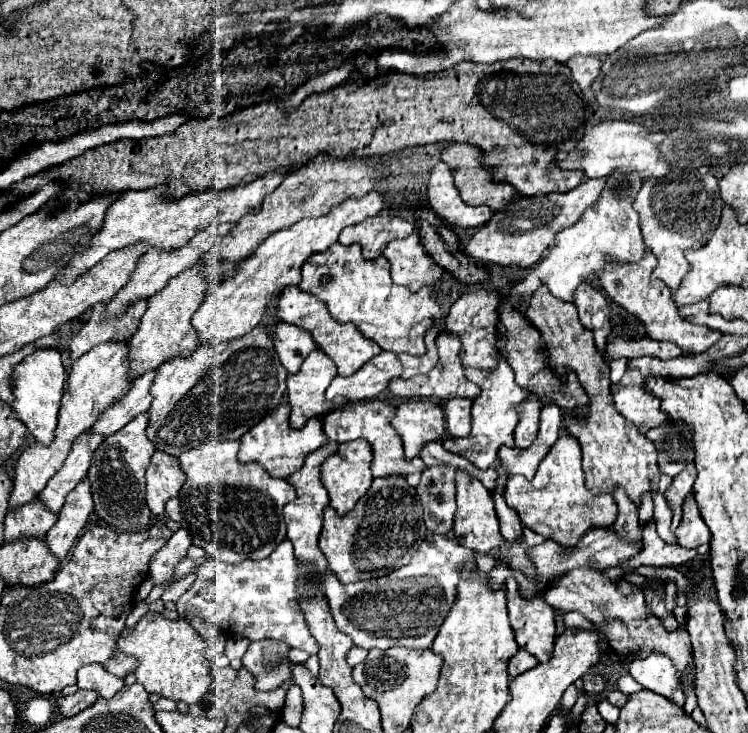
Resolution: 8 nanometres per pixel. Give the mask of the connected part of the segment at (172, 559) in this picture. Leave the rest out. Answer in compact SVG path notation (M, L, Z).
M180 528L154 554L154 558L150 562L150 578L156 576L156 582L152 580L154 586L164 586L164 584L170 584L174 580L174 568L178 566L180 560L186 558L188 546L190 546L190 536L184 528Z

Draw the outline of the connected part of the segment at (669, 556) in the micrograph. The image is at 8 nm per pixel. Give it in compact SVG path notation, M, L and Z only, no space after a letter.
M646 524L644 528L644 548L638 556L624 560L620 566L624 570L634 570L642 564L650 566L682 566L696 556L696 550L686 550L678 544L666 544L658 532L656 524Z

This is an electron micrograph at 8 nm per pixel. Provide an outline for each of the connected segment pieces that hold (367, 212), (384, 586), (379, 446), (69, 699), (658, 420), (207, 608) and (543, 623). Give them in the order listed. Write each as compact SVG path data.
M370 190L364 196L342 200L324 216L304 218L292 224L290 228L270 234L264 240L264 244L260 244L254 250L254 254L250 254L246 260L240 262L234 276L226 278L212 296L204 298L198 312L192 316L192 326L198 330L200 342L214 344L214 340L230 340L250 332L250 328L258 324L262 308L266 308L264 304L270 300L270 296L276 290L300 282L300 268L312 254L330 248L338 240L342 228L362 222L366 216L376 216L388 202L388 196L390 196L388 190Z
M428 534L418 546L410 564L396 568L382 578L344 584L334 576L334 572L324 570L322 574L314 576L312 586L324 592L338 630L348 634L354 646L366 650L388 650L392 646L430 648L442 620L446 618L446 612L450 610L450 604L454 602L458 568L472 572L476 568L474 552L442 534Z
M360 400L360 402L348 402L342 408L336 408L334 412L328 412L324 418L324 432L330 440L336 442L350 442L356 438L364 438L370 442L374 460L372 460L372 474L374 476L408 476L410 472L424 470L424 462L420 458L414 458L412 462L404 458L402 440L398 432L390 426L390 416L394 414L394 406L384 400Z
M78 690L76 694L66 696L66 698L60 696L58 698L58 708L60 708L60 712L64 716L76 716L78 712L90 708L94 704L94 700L98 700L98 692L92 692L92 690L82 692L82 690Z
M626 370L622 382L610 386L616 410L630 422L642 428L642 434L664 424L668 414L662 412L660 400L642 390L644 376L638 370Z
M286 538L268 558L264 560L244 560L238 566L224 564L220 560L206 562L196 572L196 580L184 592L176 606L184 620L202 618L216 626L224 626L228 632L246 636L248 640L280 640L290 648L300 648L309 655L319 651L318 644L308 632L308 622L300 608L300 584L312 566L302 564L294 552L292 542Z
M516 580L506 582L506 598L510 624L518 646L534 654L538 662L550 660L556 638L554 608L546 604L542 596L534 598L520 596Z

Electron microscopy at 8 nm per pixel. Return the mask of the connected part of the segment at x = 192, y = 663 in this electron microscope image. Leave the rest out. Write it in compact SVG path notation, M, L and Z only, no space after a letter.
M158 612L144 614L130 632L124 630L118 638L118 650L138 660L134 674L146 692L156 692L174 702L186 702L188 706L198 704L210 686L210 666L204 658L204 648L204 638L190 622L172 622Z

